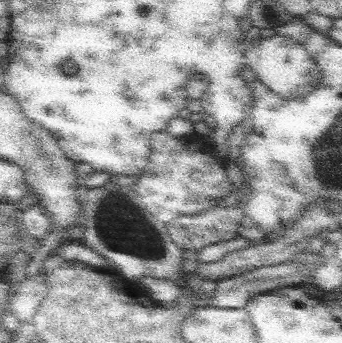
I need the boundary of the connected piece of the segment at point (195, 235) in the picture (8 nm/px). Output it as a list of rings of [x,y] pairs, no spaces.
[[[240,205],[235,207],[211,207],[199,214],[180,216],[167,226],[173,242],[183,251],[185,250],[187,254],[196,252],[199,247],[207,246],[207,244],[233,240],[239,238],[239,236],[247,238],[251,245],[263,244],[266,238],[265,230],[247,215],[245,208]]]

